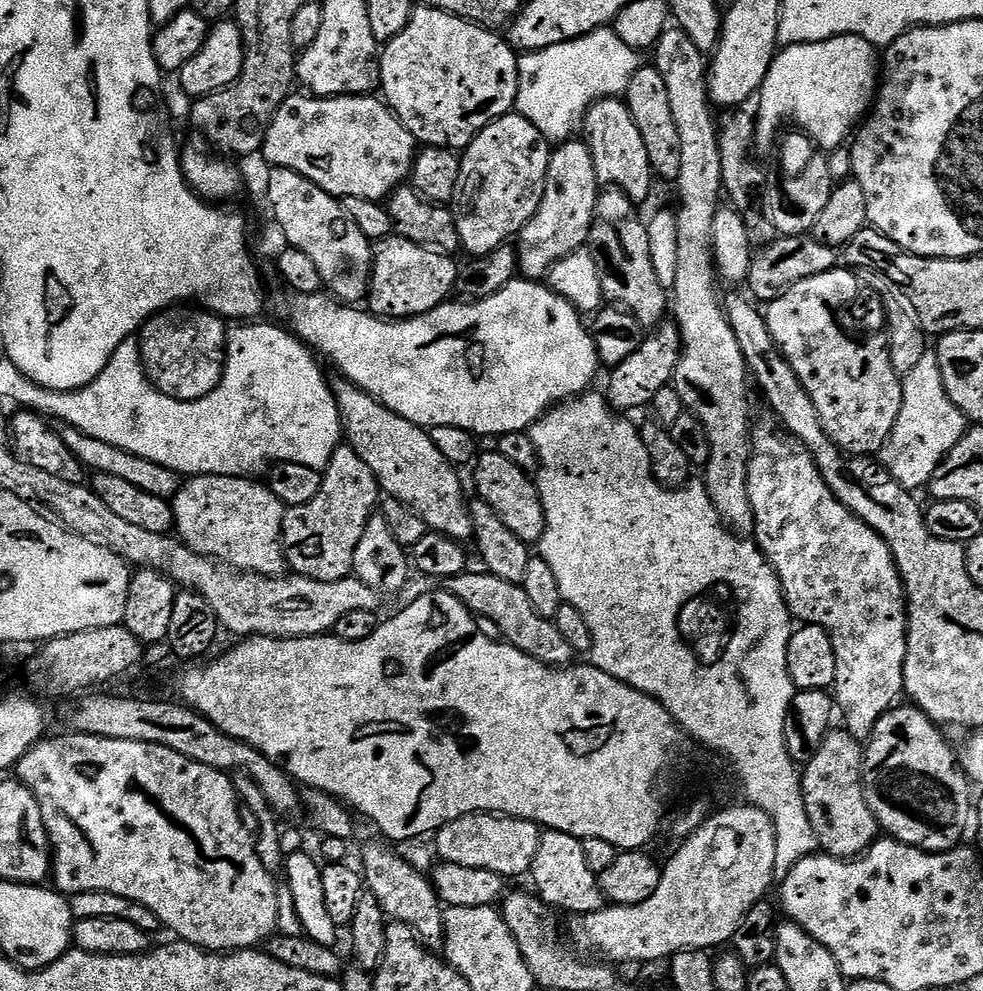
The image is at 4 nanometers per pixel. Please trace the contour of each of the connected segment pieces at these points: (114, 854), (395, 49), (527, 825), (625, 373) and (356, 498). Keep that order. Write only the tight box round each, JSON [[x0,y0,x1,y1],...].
[[14,734,278,954],[379,7,520,150],[435,812,542,878],[606,322,682,414],[284,446,382,582]]

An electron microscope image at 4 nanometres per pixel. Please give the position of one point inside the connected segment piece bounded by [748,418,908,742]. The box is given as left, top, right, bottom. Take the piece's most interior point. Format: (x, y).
(836, 572)

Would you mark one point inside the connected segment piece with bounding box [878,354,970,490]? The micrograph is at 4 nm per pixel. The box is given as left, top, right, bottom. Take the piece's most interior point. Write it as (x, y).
(929, 425)

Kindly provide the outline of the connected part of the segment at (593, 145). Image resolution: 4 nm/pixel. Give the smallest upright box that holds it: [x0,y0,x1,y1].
[582,98,654,202]

